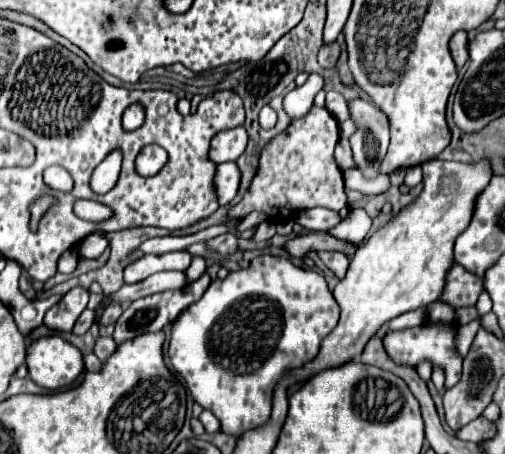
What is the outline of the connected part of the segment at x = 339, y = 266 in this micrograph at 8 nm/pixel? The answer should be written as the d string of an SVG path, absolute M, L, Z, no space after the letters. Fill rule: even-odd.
M320 251L318 257L322 259L322 263L324 263L338 279L342 279L342 277L346 275L350 261L348 261L348 257L346 257L344 253L340 253L340 251Z

